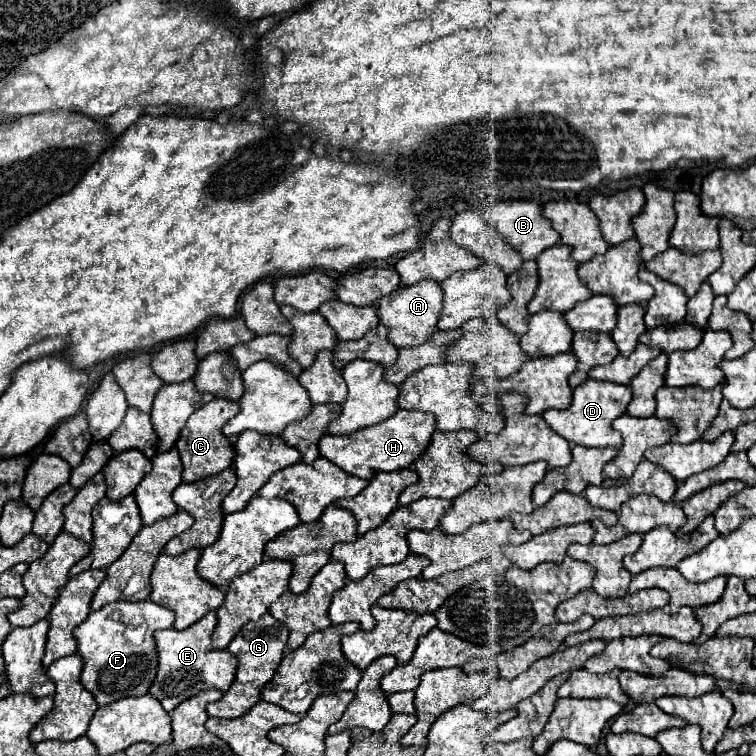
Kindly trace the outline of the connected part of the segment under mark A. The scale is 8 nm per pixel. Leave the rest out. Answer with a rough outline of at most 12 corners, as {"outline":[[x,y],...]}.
{"outline":[[436,280],[384,296],[378,318],[396,348],[436,332],[444,290]]}

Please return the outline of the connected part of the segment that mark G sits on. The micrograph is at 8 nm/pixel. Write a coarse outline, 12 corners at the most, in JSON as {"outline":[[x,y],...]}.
{"outline":[[270,614],[228,646],[236,680],[208,716],[238,718],[260,700],[284,656],[288,628]]}

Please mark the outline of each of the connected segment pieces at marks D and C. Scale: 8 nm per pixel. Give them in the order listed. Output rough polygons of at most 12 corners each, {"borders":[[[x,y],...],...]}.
{"borders":[[[588,380],[544,420],[570,444],[622,446],[632,388]],[[214,398],[182,428],[182,482],[214,476],[236,456],[222,428],[238,402]]]}

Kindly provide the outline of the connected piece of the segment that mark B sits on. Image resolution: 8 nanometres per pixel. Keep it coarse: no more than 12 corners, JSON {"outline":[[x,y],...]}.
{"outline":[[536,200],[498,202],[488,220],[538,258],[560,242]]}

